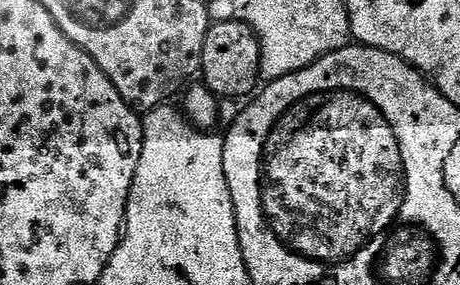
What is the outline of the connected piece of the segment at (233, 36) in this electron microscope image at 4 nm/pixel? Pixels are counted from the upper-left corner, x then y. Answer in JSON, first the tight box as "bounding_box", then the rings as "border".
{"bounding_box":[199,20,261,100],"border":[[[238,20],[210,23],[209,33],[203,42],[199,76],[205,87],[210,88],[218,98],[226,96],[229,100],[237,100],[240,96],[248,97],[261,80],[261,43],[255,30]]]}

